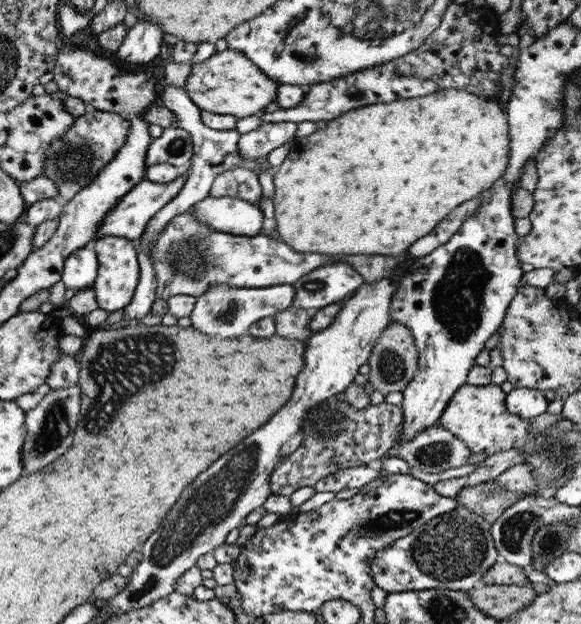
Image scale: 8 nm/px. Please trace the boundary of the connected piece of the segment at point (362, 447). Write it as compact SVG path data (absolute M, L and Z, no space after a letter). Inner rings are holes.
M337 395L324 401L322 405L312 407L312 411L304 417L304 442L290 455L280 461L280 465L270 475L270 490L274 495L286 495L287 497L300 489L300 487L312 487L328 474L336 473L341 469L367 466L370 461L378 459L390 448L397 445L399 436L403 433L404 412L401 404L394 405L382 402L377 405L370 403L366 409L354 409L348 401L344 401L342 395Z

